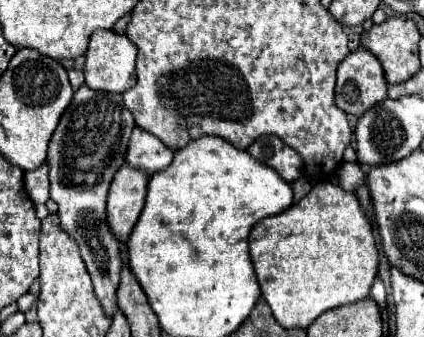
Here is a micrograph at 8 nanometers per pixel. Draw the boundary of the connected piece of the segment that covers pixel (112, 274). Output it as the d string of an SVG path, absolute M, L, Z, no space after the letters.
M81 85L73 95L73 103L63 111L47 151L51 199L59 205L61 227L77 241L81 257L93 279L93 291L109 319L113 319L113 313L119 309L115 295L119 289L123 261L119 243L109 233L105 221L105 199L115 171L123 165L133 127L135 119L123 105L123 97L119 93L95 91Z

